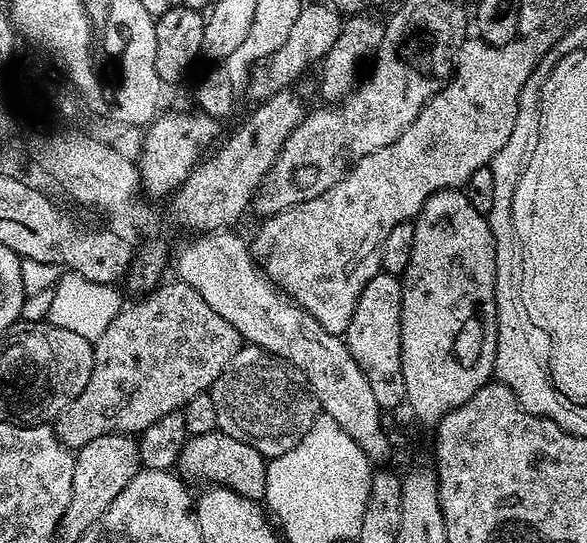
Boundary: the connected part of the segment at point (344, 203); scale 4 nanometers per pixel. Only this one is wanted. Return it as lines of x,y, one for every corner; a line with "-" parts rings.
553,26
541,28
527,36
519,35
517,40
508,42
504,46
485,44
481,38
467,38
456,53
454,75
420,110
420,114
404,129
400,138
396,138
396,142
360,158
357,164
353,165
350,171
342,177
342,180
336,182
336,186
324,190
324,194
320,194
316,198
308,198
308,202
300,202
295,208
277,212
275,216
265,217
259,223
262,225
259,226
254,241
252,239
249,241
248,247
250,255
254,257
254,263
261,268
263,275
270,280
275,288
289,296
299,308
303,308
305,312
314,316
316,322
320,322
320,326
324,326
324,330
328,330
333,336
345,334
348,330
348,322
352,322
352,310
356,310
356,302
360,298
364,286
382,267
382,243
384,238
388,238
392,226
400,226
400,222
405,220
413,221
429,196
436,194
442,188
461,189
468,182
468,178
472,178
472,174
476,170
489,165
490,159
496,154
496,150
500,150
504,146
504,142
508,142
508,137
512,134
512,126
516,126
516,110
520,106
520,94
524,82
528,82
532,70
538,65
538,60
544,54
551,52
559,39
560,32
557,32

